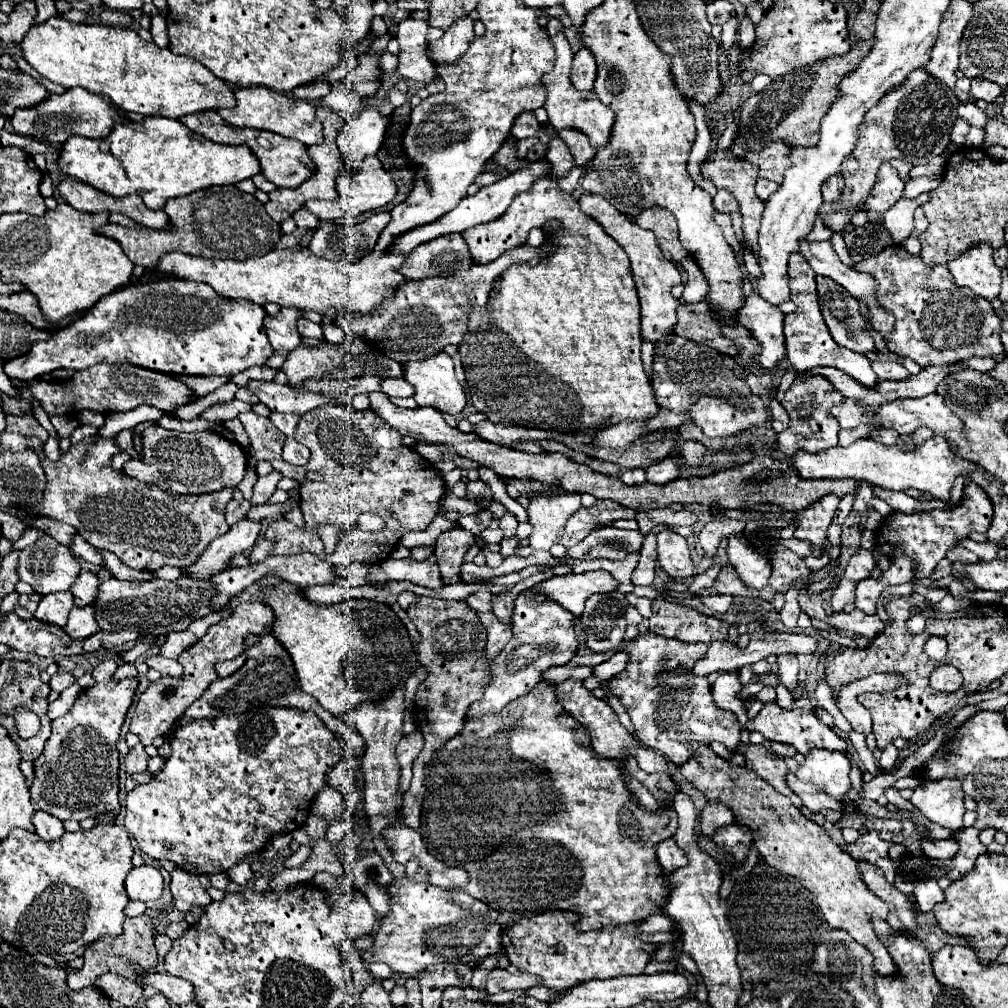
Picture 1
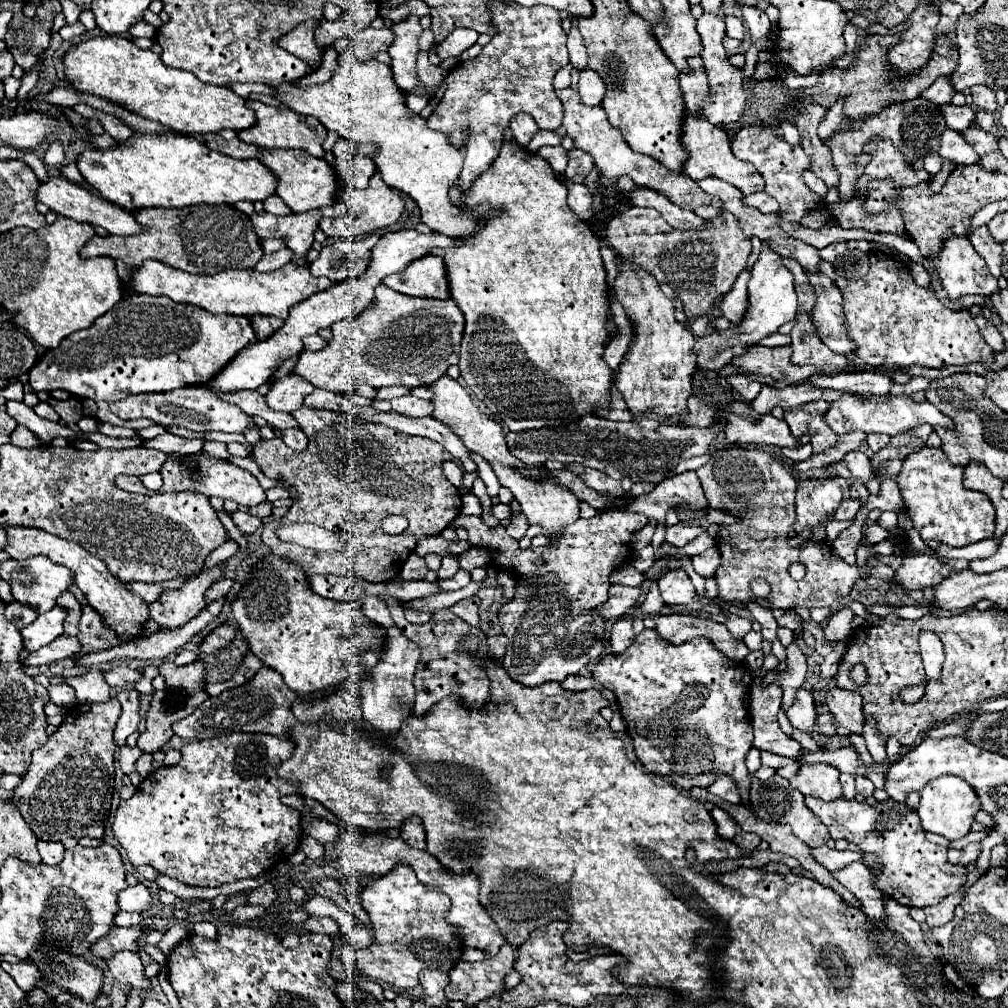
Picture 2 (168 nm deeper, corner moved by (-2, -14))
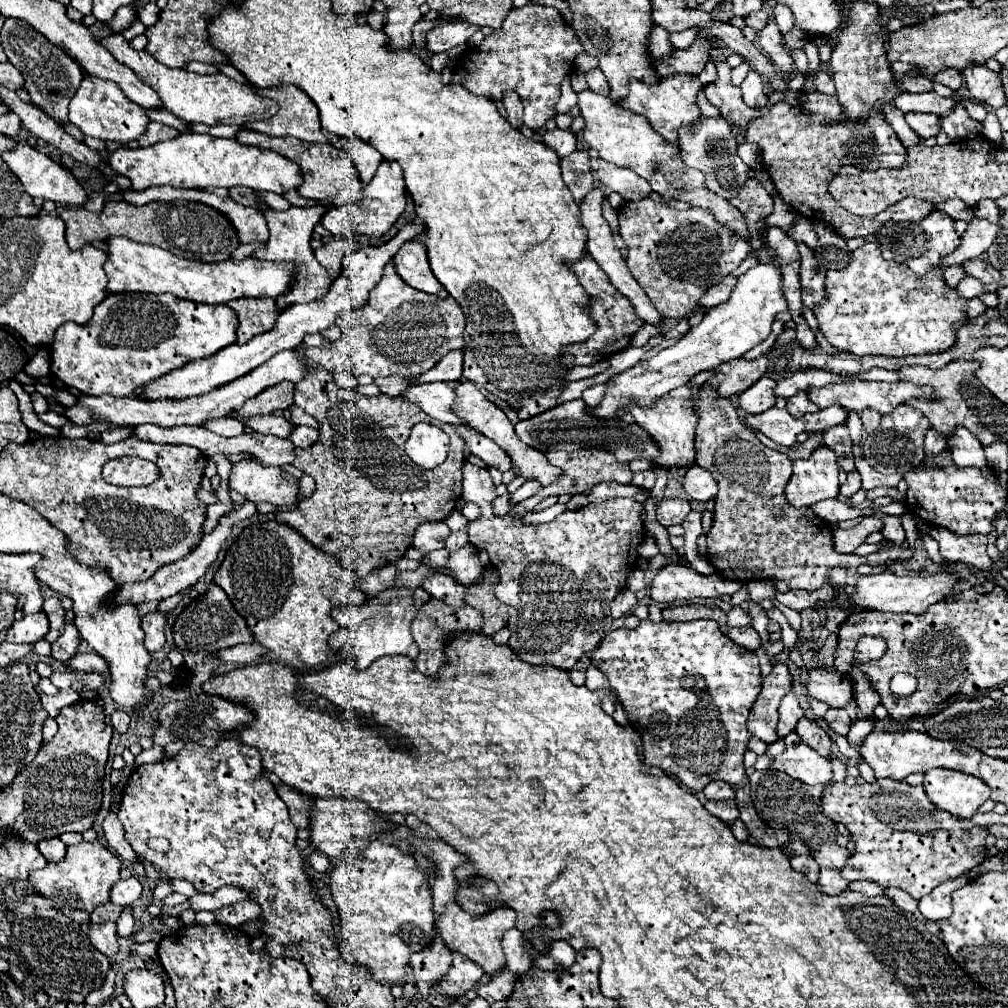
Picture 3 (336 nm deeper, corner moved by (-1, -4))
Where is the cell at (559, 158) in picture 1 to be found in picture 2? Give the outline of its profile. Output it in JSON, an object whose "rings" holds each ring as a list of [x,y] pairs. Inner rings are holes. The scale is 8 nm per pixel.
{"rings":[[[564,178],[564,184],[568,188],[568,206],[578,214],[578,218],[582,220],[590,220],[592,218],[592,194],[584,184],[576,184],[576,182],[568,182],[568,178]]]}

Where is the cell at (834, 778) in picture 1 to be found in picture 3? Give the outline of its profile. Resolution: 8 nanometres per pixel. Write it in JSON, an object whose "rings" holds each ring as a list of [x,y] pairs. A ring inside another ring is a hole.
{"rings":[[[791,732],[785,740],[785,752],[775,756],[769,770],[787,772],[791,778],[803,784],[829,784],[831,782],[831,762],[819,756],[813,748],[801,742],[801,738]]]}

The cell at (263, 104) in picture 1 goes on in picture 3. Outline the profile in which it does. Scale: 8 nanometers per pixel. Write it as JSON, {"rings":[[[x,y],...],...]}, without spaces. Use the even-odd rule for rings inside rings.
{"rings":[[[283,84],[267,90],[259,90],[261,96],[273,98],[281,110],[271,120],[259,120],[249,124],[251,130],[267,136],[293,136],[305,142],[327,142],[321,132],[319,112],[313,100],[301,88],[293,84]]]}

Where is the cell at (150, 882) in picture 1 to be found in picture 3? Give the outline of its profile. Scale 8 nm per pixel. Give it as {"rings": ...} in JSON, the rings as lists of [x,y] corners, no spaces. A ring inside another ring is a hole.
{"rings":[[[137,878],[119,880],[119,882],[113,884],[113,888],[111,888],[111,902],[119,904],[119,906],[129,906],[129,904],[133,904],[139,896],[141,896],[141,882],[139,882]]]}

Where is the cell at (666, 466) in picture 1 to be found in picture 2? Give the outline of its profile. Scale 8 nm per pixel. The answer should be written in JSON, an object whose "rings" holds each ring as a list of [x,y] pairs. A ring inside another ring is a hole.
{"rings":[[[682,472],[682,474],[670,476],[662,480],[650,494],[634,498],[634,502],[626,506],[627,512],[642,513],[648,518],[656,518],[658,524],[652,536],[656,560],[664,556],[660,552],[660,544],[664,542],[664,532],[666,532],[666,512],[676,504],[688,506],[692,510],[700,510],[708,506],[696,472]]]}

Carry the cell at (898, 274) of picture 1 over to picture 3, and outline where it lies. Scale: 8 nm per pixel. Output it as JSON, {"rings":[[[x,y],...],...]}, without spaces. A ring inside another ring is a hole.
{"rings":[[[865,242],[859,250],[853,252],[849,264],[843,270],[827,270],[825,278],[825,296],[817,304],[815,316],[819,320],[819,328],[827,342],[839,350],[845,350],[855,356],[867,354],[885,354],[885,356],[907,356],[907,354],[925,354],[925,352],[943,352],[955,344],[953,322],[967,322],[963,304],[955,288],[941,286],[941,268],[933,268],[923,276],[913,274],[905,264],[883,260],[881,250],[875,242]]]}

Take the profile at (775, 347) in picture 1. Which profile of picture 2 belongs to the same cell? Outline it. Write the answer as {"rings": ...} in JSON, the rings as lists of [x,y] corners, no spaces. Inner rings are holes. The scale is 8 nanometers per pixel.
{"rings":[[[744,268],[740,272],[740,276],[736,278],[732,290],[724,296],[720,308],[722,308],[722,314],[732,322],[732,324],[738,324],[744,314],[746,314],[746,306],[748,306],[748,280],[750,280],[750,270]]]}

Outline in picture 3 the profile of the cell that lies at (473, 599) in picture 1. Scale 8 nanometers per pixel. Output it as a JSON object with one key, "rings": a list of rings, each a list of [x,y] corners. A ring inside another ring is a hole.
{"rings":[[[431,574],[423,580],[423,590],[427,590],[433,598],[443,600],[449,606],[463,606],[463,594],[465,594],[465,586],[461,586],[459,582],[455,582],[451,576],[447,574]]]}

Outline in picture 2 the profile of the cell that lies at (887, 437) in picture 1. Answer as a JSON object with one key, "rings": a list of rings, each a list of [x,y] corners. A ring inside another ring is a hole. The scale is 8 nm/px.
{"rings":[[[868,434],[868,440],[866,442],[872,448],[872,452],[878,452],[878,450],[882,450],[890,442],[890,436],[884,436],[884,434]]]}

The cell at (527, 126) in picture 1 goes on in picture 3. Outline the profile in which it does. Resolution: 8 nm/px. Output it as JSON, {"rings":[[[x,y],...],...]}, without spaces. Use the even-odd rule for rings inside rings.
{"rings":[[[513,90],[503,92],[501,102],[503,102],[505,110],[507,110],[507,120],[511,122],[511,126],[519,128],[521,126],[521,118],[523,118],[523,104],[521,104],[521,98],[517,96],[517,92],[513,92]]]}

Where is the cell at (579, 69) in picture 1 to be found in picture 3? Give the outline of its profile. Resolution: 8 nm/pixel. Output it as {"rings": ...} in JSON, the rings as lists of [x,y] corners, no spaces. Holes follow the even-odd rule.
{"rings":[[[599,68],[589,70],[589,72],[585,74],[585,78],[587,78],[589,88],[591,88],[595,94],[609,94],[609,82],[605,80],[605,74],[603,74]]]}

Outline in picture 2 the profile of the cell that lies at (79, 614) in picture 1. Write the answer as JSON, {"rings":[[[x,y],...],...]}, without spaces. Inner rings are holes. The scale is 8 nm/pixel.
{"rings":[[[62,634],[52,644],[42,646],[42,650],[30,652],[22,662],[24,666],[44,666],[58,660],[72,660],[82,652],[82,644],[78,642],[78,636],[66,636]]]}

